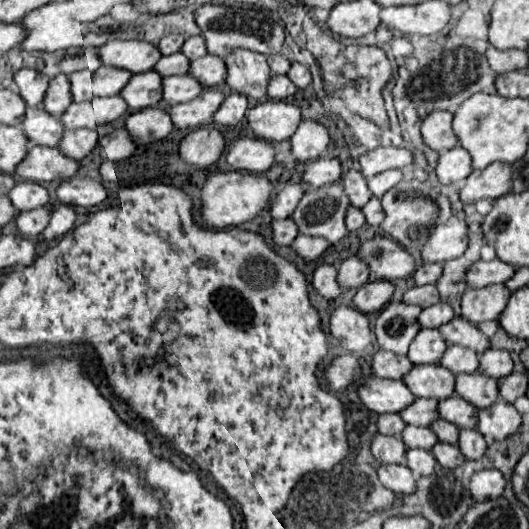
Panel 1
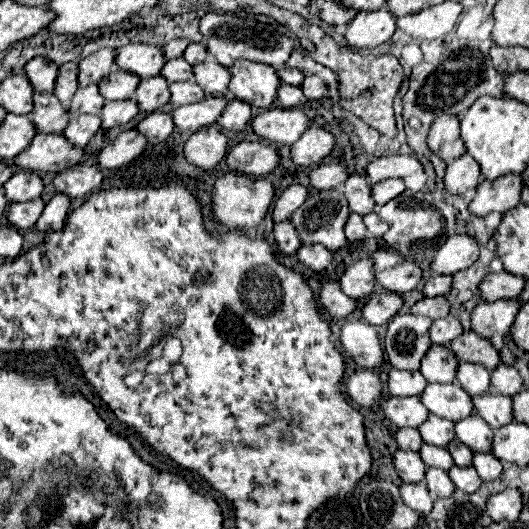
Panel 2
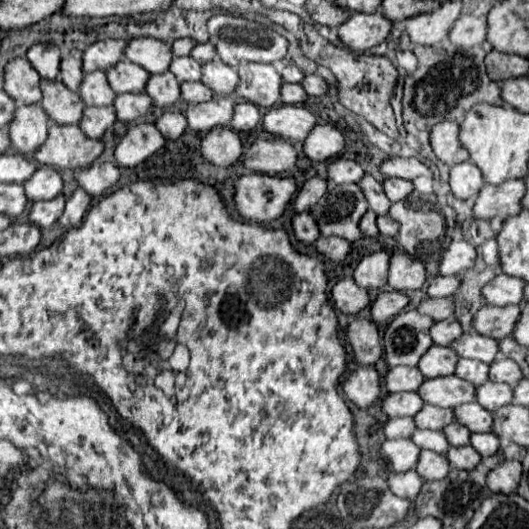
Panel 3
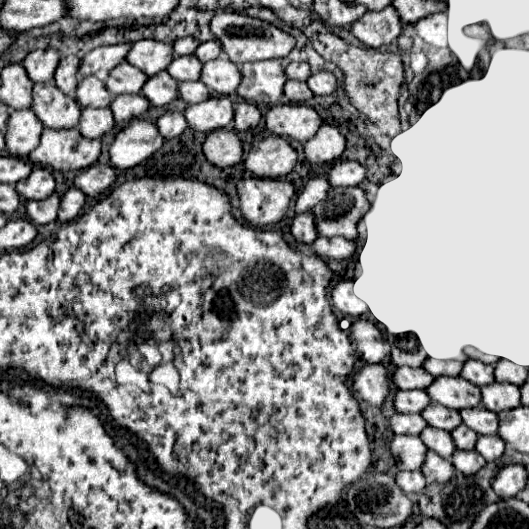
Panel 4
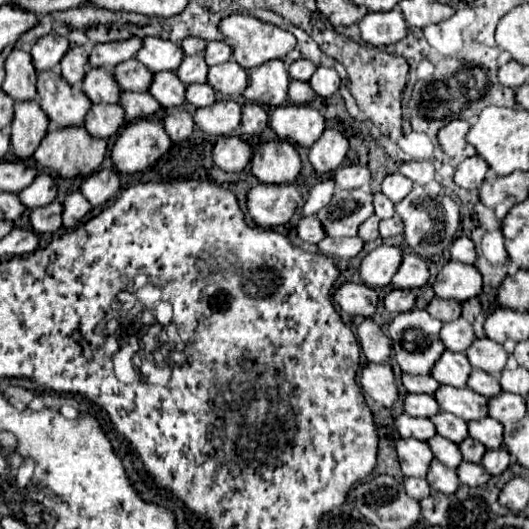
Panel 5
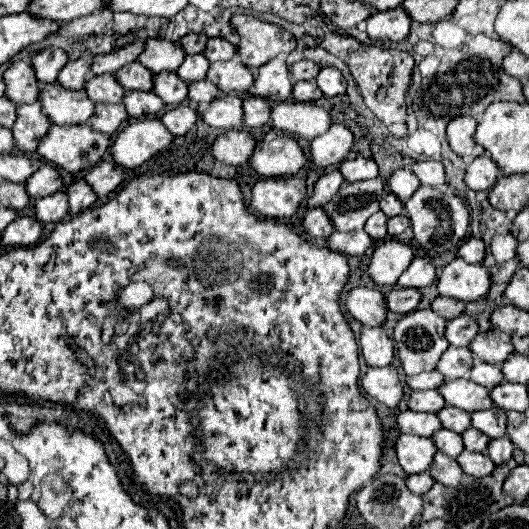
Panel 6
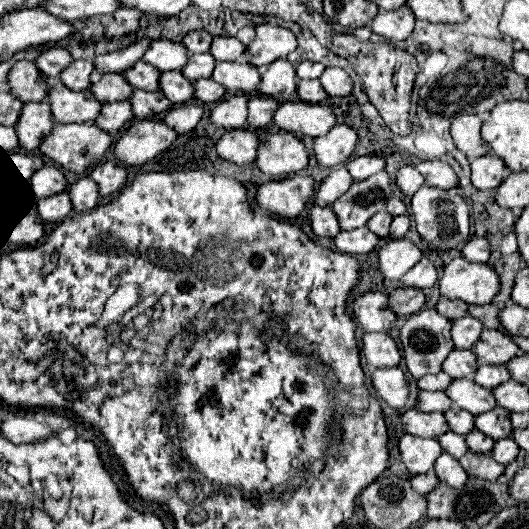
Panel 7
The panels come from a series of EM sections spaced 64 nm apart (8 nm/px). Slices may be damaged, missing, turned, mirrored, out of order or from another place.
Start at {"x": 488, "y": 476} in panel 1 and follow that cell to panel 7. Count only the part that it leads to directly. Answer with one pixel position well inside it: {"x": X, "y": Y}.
{"x": 526, "y": 483}

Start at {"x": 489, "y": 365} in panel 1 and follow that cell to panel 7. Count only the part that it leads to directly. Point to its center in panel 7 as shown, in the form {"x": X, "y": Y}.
{"x": 524, "y": 369}

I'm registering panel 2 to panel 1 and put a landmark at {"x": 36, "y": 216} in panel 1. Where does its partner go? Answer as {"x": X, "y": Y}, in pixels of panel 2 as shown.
{"x": 26, "y": 208}

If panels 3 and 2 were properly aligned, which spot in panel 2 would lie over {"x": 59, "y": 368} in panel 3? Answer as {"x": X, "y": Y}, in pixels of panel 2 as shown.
{"x": 53, "y": 374}

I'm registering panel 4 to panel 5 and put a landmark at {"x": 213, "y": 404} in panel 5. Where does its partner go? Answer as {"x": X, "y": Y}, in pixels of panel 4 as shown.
{"x": 214, "y": 404}

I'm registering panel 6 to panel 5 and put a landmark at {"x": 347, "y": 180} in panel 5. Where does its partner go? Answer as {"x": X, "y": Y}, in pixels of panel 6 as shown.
{"x": 348, "y": 174}

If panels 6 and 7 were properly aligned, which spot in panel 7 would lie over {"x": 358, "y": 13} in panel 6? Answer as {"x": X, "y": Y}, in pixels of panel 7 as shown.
{"x": 358, "y": 13}

